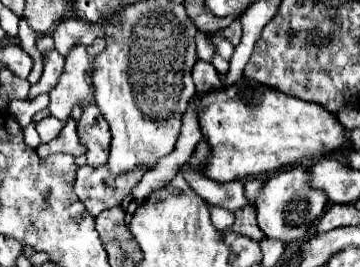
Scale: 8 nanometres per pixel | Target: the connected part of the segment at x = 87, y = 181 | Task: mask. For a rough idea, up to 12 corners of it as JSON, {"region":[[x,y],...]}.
{"region":[[78,167],[74,191],[98,217],[130,195],[148,169],[112,177],[108,167]]}

